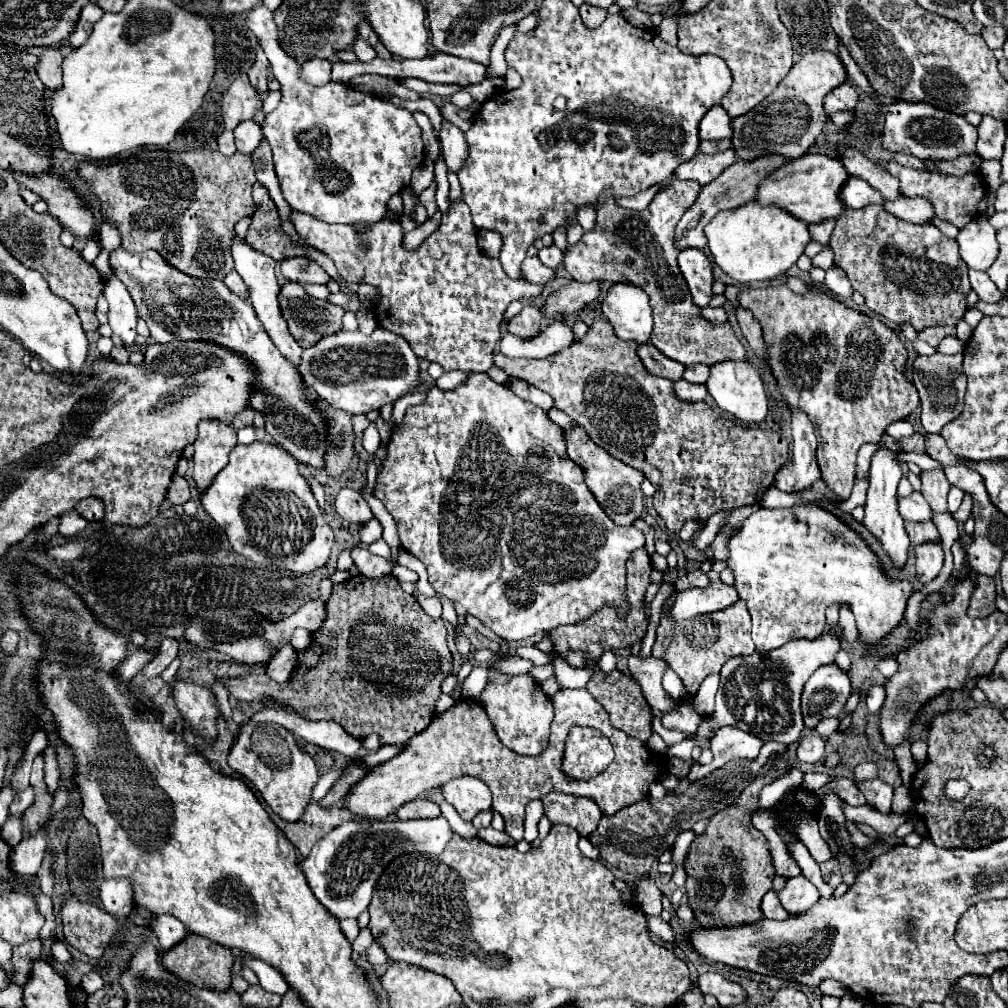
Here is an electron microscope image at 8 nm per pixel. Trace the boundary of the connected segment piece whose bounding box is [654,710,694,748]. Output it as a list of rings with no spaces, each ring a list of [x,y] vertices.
[[[654,710],[654,732],[662,736],[662,740],[666,742],[668,748],[674,746],[674,744],[678,744],[678,742],[682,742],[682,740],[694,738],[694,734],[686,734],[686,732],[682,732],[682,730],[666,730],[666,728],[660,724],[660,718],[662,718],[662,714],[660,714],[658,710]]]

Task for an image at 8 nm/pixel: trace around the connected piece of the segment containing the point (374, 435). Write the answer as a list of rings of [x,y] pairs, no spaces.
[[[370,422],[370,426],[364,430],[364,440],[362,440],[362,446],[368,454],[374,454],[380,446],[380,434],[378,434],[378,428],[374,422]]]

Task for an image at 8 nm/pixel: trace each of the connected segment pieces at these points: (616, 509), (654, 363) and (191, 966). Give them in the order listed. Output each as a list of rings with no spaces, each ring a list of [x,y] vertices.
[[[572,422],[572,428],[566,430],[564,436],[566,436],[568,458],[572,458],[572,462],[576,462],[584,470],[584,482],[590,488],[590,492],[594,494],[596,502],[602,506],[602,510],[618,526],[630,526],[636,518],[640,518],[642,506],[644,506],[644,494],[642,494],[640,484],[644,480],[644,474],[640,474],[636,468],[626,466],[624,462],[616,460],[606,450],[596,446],[590,440],[590,436],[584,432],[584,428],[580,428],[580,424],[576,424],[576,422]]]
[[[650,342],[642,344],[640,348],[636,348],[636,354],[640,356],[644,368],[648,372],[652,372],[654,376],[664,376],[668,380],[680,380],[682,372],[684,372],[684,364],[674,362],[670,358],[666,358],[658,348],[654,348]]]
[[[188,934],[188,940],[182,940],[180,944],[176,944],[176,948],[170,948],[168,952],[164,952],[162,964],[166,970],[174,972],[182,980],[188,980],[204,988],[226,990],[230,988],[230,970],[234,964],[234,956],[232,956],[232,950],[226,946],[214,944],[212,940],[196,934]]]

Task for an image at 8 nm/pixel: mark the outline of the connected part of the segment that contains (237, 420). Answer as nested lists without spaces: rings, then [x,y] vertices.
[[[246,408],[246,412],[238,412],[236,416],[234,416],[234,420],[232,420],[232,426],[238,430],[238,428],[244,428],[244,426],[252,426],[252,416],[254,416],[254,410],[250,410],[250,408]]]

